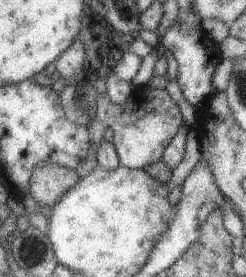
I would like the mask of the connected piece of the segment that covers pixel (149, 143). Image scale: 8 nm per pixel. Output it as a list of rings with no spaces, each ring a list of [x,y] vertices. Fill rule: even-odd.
[[[140,86],[128,94],[123,105],[110,101],[106,94],[94,92],[89,97],[89,105],[93,108],[95,119],[104,128],[112,130],[111,144],[119,159],[119,165],[135,170],[145,169],[161,159],[164,148],[174,137],[182,117],[176,103],[172,101],[166,90]]]

